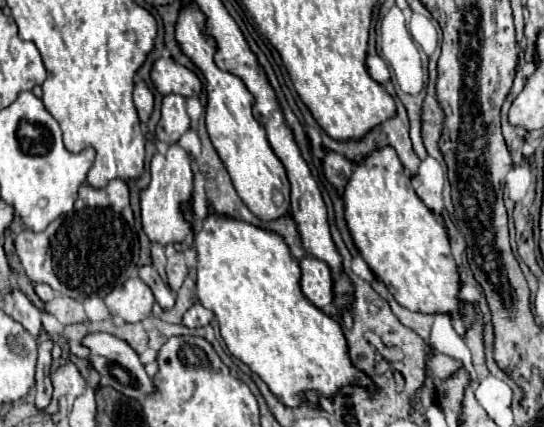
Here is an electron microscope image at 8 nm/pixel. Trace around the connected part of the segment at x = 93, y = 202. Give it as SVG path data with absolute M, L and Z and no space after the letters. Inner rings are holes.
M110 180L104 188L82 184L74 210L56 218L46 230L22 230L16 236L16 254L32 282L48 284L52 290L84 300L94 294L108 294L116 286L136 276L140 244L134 232L130 192L124 180ZM60 272L60 278L58 278ZM82 278L82 282L80 282ZM82 284L82 286L80 286Z

